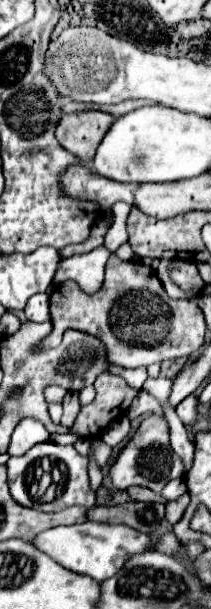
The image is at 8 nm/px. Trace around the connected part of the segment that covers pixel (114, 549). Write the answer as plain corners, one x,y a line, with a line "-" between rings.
83,522
83,524
71,524
71,526
55,526
55,528
49,528
45,532
41,532
33,544
43,550
47,556
51,556
55,562
59,562
63,568
71,570
71,572
77,572
77,574
85,574
85,576
91,576
93,580
97,582
103,582
103,580
109,580
111,576
115,576
115,572
119,572
119,568
123,568
123,564
131,558
131,556
137,556
139,552
147,552
147,550
155,550
155,542
143,534
143,532
137,532
135,528
127,528
125,524
105,524
105,522

